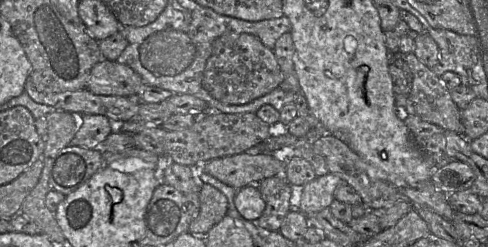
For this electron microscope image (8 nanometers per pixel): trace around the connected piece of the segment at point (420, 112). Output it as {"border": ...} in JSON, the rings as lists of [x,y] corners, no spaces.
{"border":[[[397,52],[392,56],[404,61],[412,73],[412,86],[405,106],[407,114],[417,116],[443,131],[462,135],[460,110],[432,70],[421,64],[413,53]]]}

